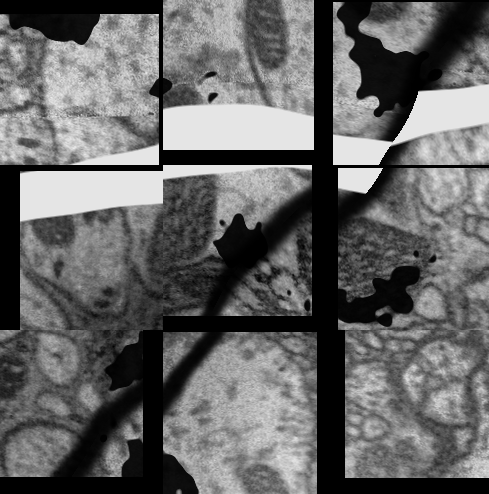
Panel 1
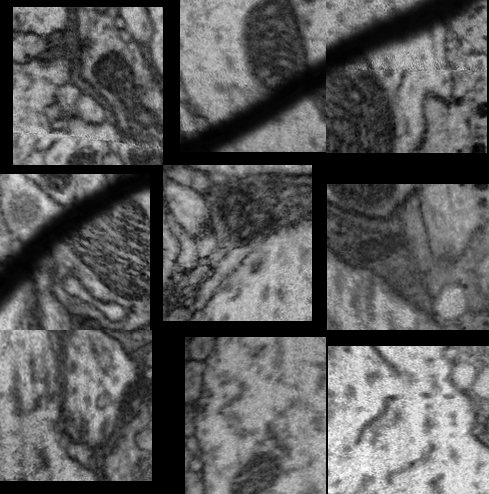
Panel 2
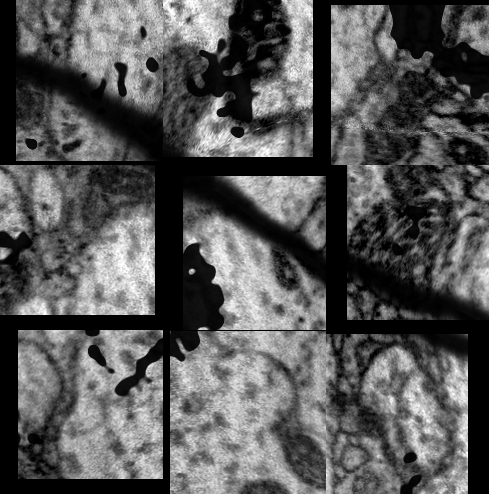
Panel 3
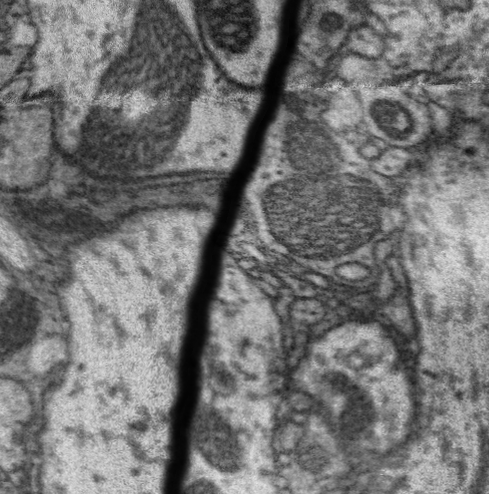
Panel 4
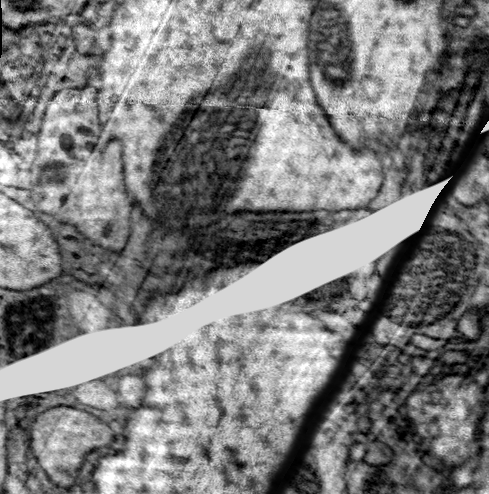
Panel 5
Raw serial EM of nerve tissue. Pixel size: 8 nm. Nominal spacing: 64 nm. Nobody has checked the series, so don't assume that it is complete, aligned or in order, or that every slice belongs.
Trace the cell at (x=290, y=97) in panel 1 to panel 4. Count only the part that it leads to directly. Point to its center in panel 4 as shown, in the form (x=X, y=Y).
(x=262, y=8)

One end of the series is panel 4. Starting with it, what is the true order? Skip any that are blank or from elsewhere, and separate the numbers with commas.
4, 3, 2, 5, 1

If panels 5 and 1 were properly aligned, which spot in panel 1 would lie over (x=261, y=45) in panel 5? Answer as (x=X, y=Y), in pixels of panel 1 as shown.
(x=202, y=18)

